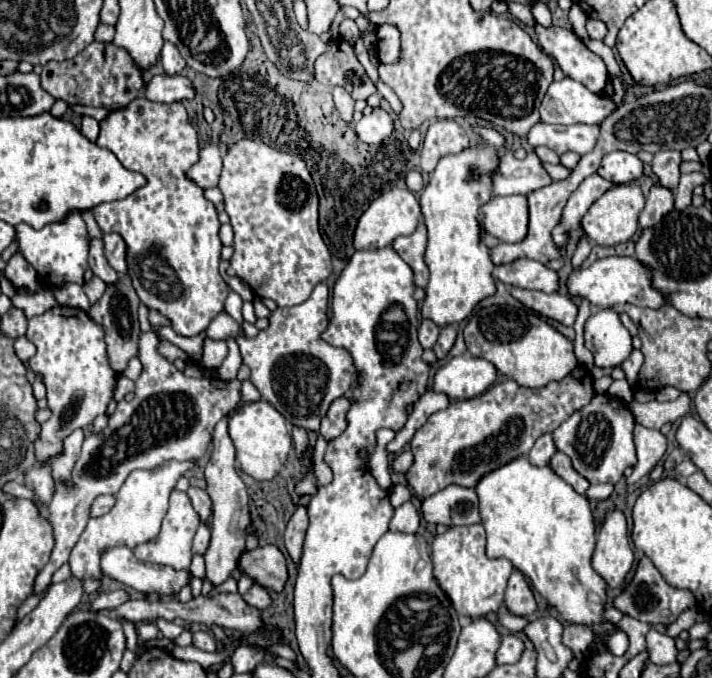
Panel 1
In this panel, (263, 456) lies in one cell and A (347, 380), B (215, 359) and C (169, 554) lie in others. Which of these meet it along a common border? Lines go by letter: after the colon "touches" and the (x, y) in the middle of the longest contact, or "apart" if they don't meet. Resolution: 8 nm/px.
A: touches (277, 410)
B: apart
C: apart

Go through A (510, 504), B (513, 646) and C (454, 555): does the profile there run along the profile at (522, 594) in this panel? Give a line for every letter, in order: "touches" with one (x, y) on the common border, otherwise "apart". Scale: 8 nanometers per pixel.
A: touches (527, 581)
B: apart
C: touches (506, 587)

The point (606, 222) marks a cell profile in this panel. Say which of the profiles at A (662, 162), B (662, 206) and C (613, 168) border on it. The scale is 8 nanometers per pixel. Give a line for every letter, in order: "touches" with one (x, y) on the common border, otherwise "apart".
A: apart
B: touches (640, 212)
C: touches (626, 183)

